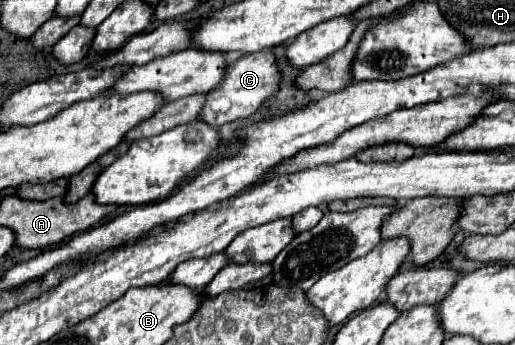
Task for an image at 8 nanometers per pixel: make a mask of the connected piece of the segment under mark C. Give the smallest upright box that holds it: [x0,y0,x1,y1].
[200,50,282,128]

